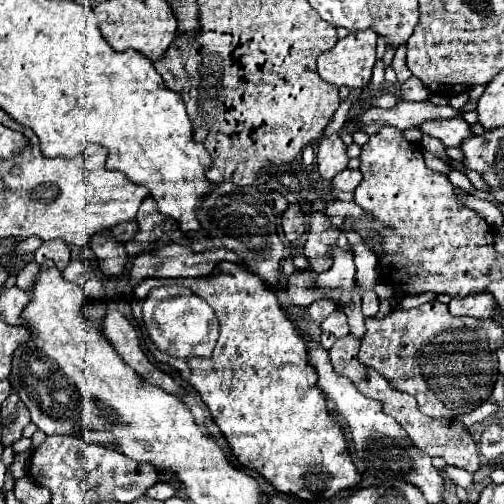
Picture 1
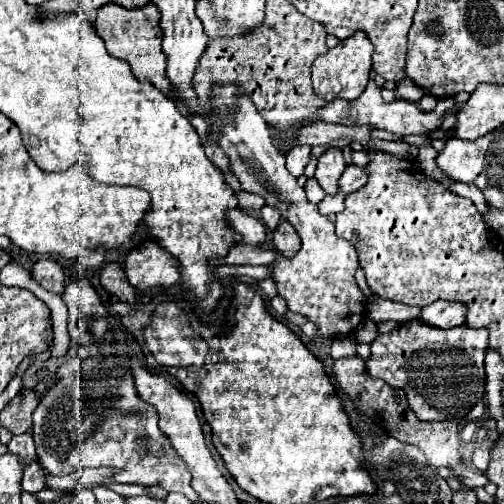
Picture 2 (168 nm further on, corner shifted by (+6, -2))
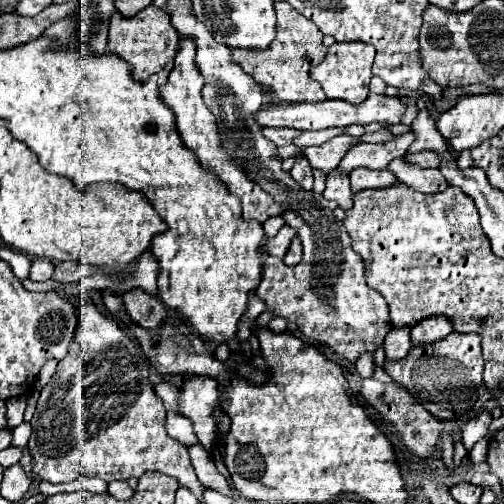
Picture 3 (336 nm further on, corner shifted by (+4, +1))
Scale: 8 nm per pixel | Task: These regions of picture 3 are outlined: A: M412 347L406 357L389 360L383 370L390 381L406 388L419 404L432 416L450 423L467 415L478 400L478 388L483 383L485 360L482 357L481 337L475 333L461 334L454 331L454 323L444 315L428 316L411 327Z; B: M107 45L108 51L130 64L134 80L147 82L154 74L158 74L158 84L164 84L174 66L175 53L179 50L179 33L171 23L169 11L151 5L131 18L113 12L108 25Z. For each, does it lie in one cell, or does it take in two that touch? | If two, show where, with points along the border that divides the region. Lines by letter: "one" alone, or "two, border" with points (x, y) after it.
A: two, border (453, 331), (435, 341), (412, 345)
B: one

